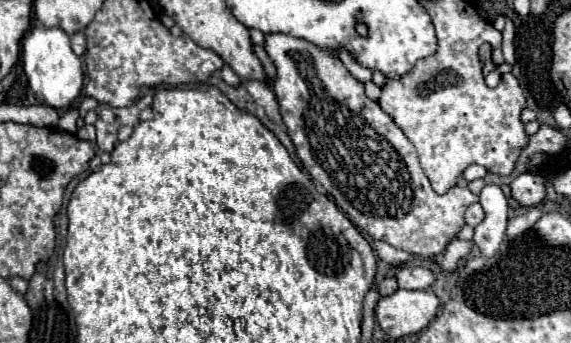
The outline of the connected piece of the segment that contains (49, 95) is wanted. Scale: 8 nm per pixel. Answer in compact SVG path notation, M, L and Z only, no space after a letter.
M36 26L22 42L22 62L30 90L42 106L50 106L54 110L68 110L76 104L82 94L84 72L80 58L70 48L70 36L66 32L58 28Z

